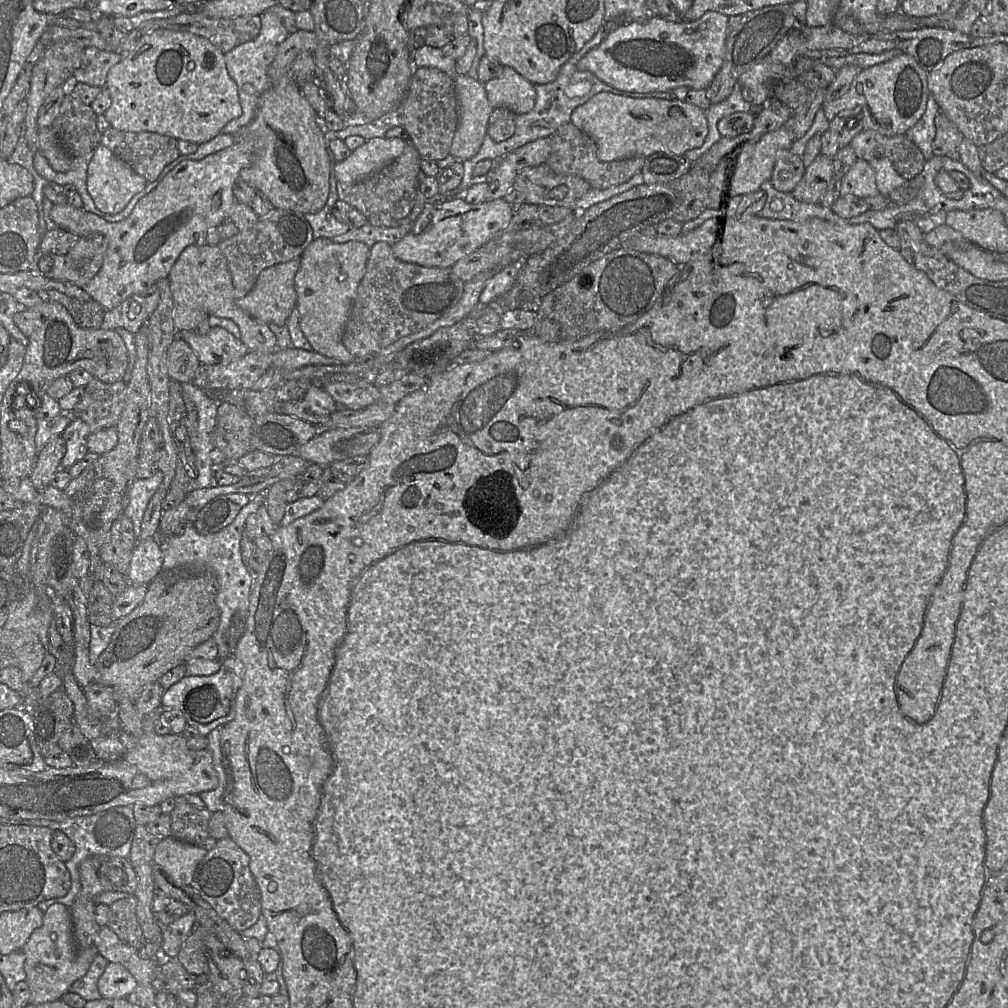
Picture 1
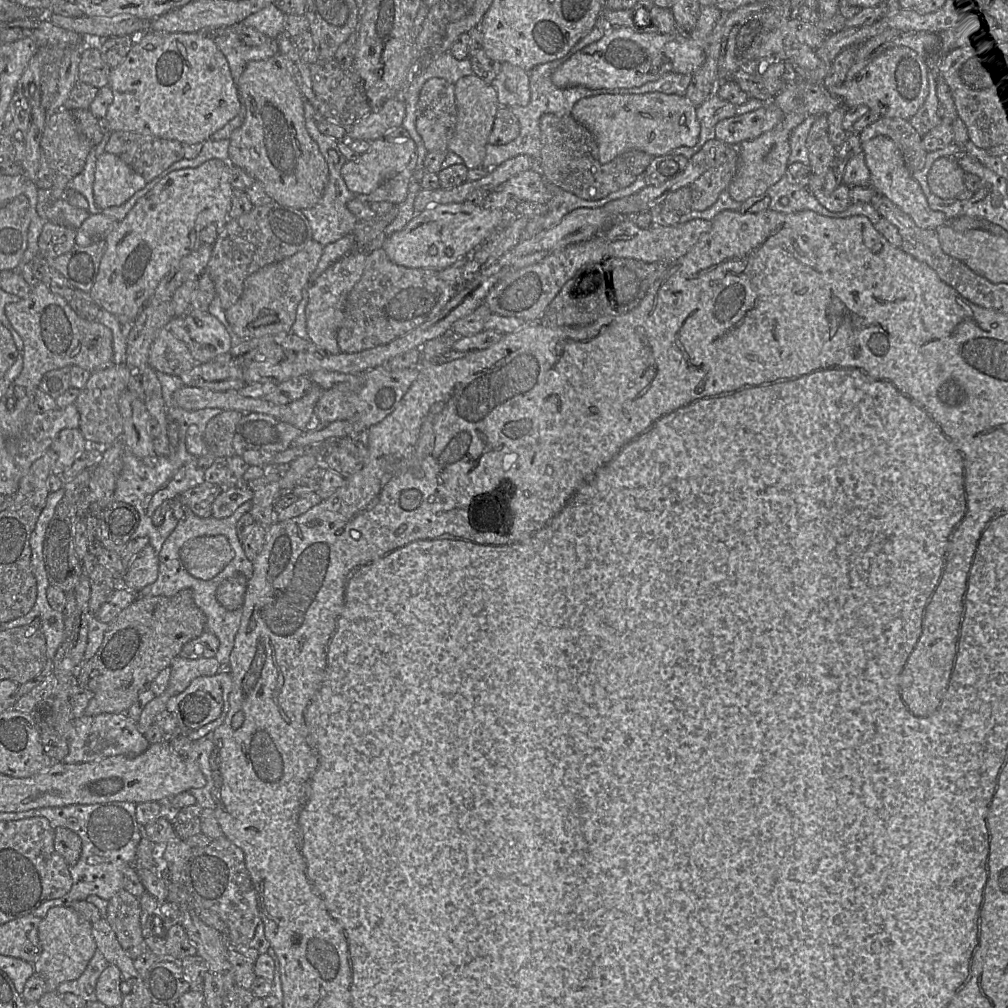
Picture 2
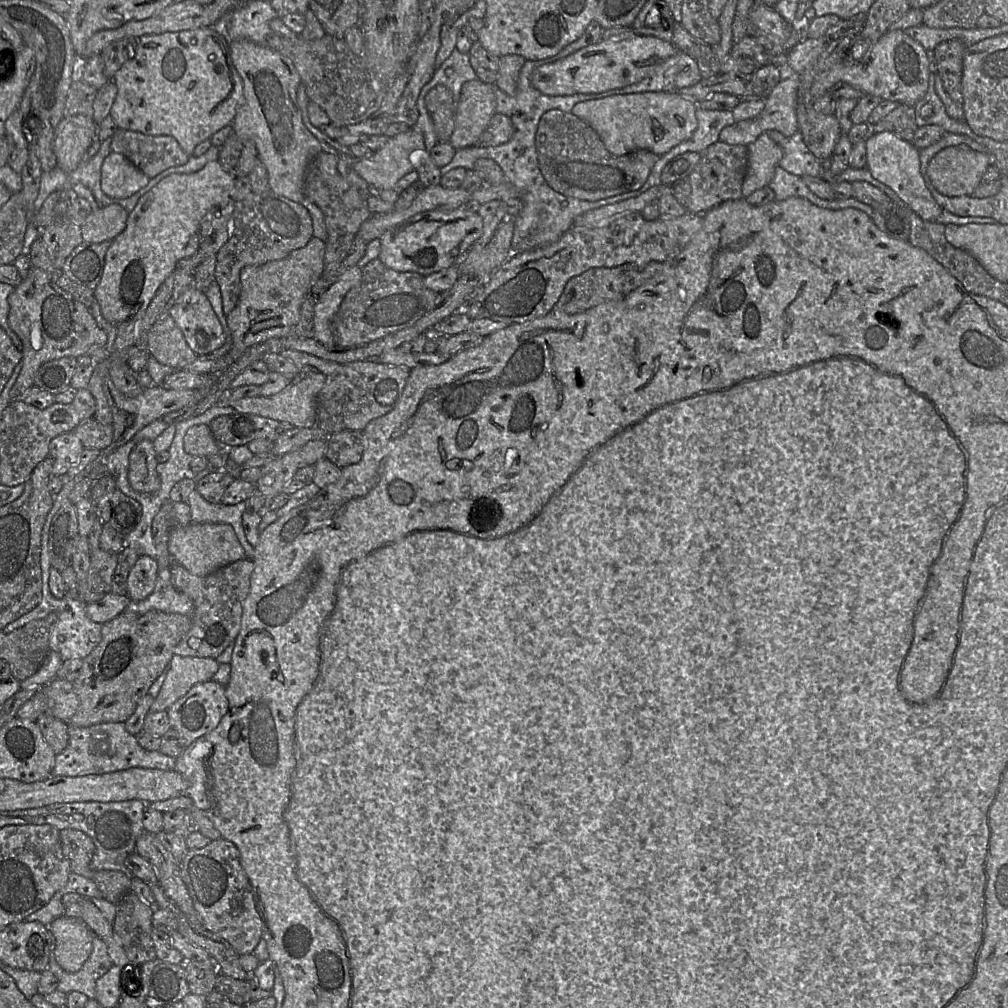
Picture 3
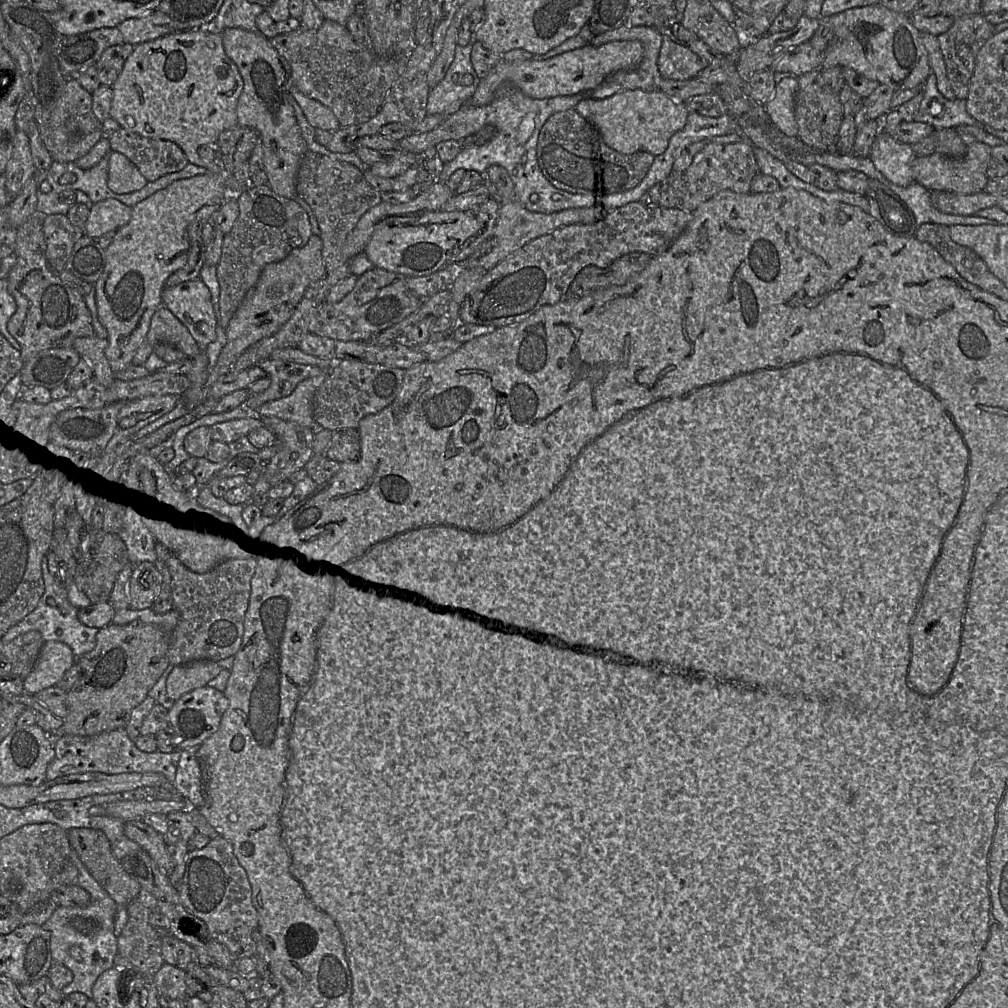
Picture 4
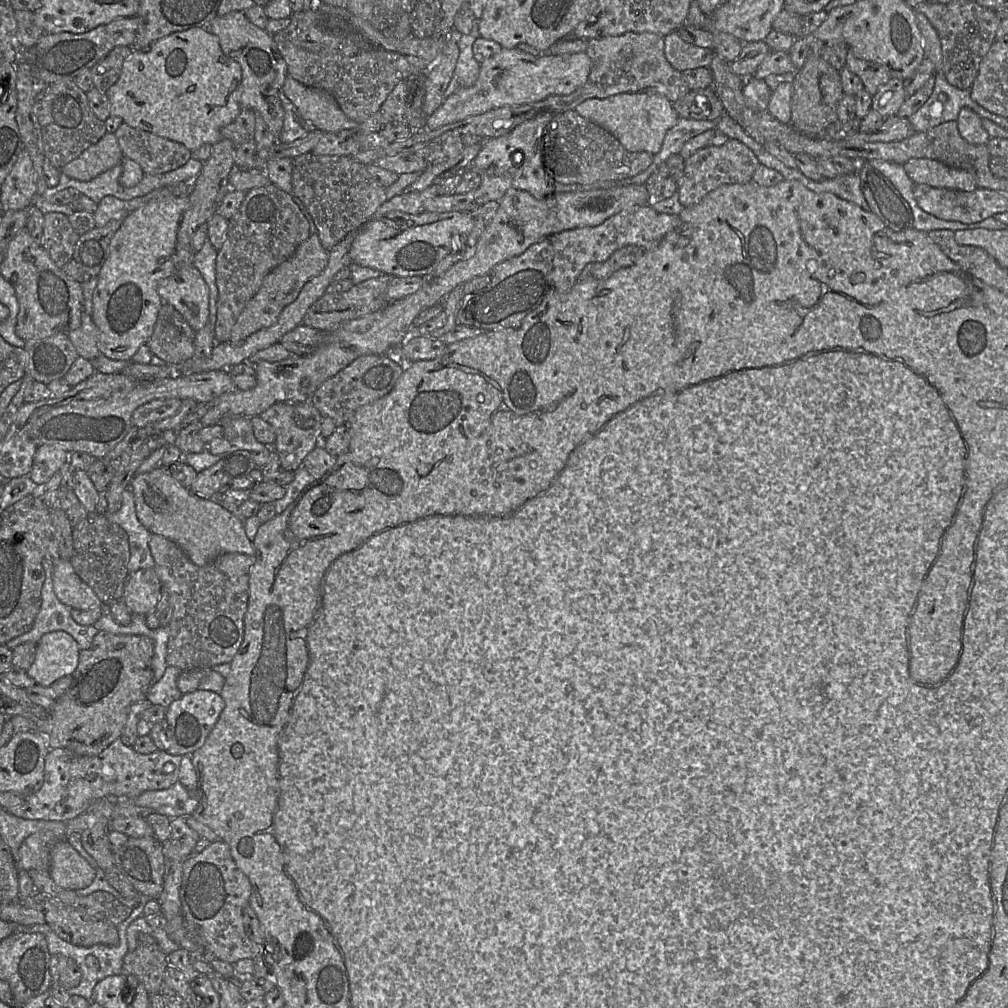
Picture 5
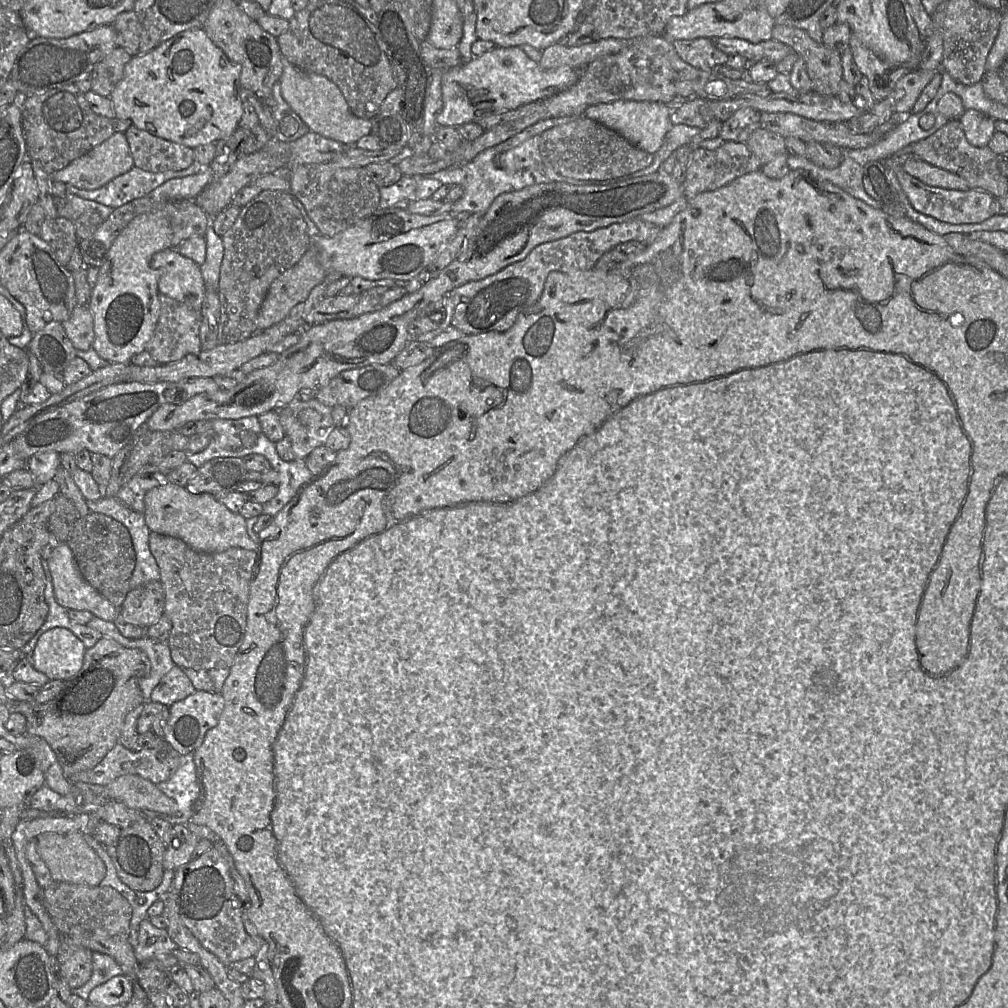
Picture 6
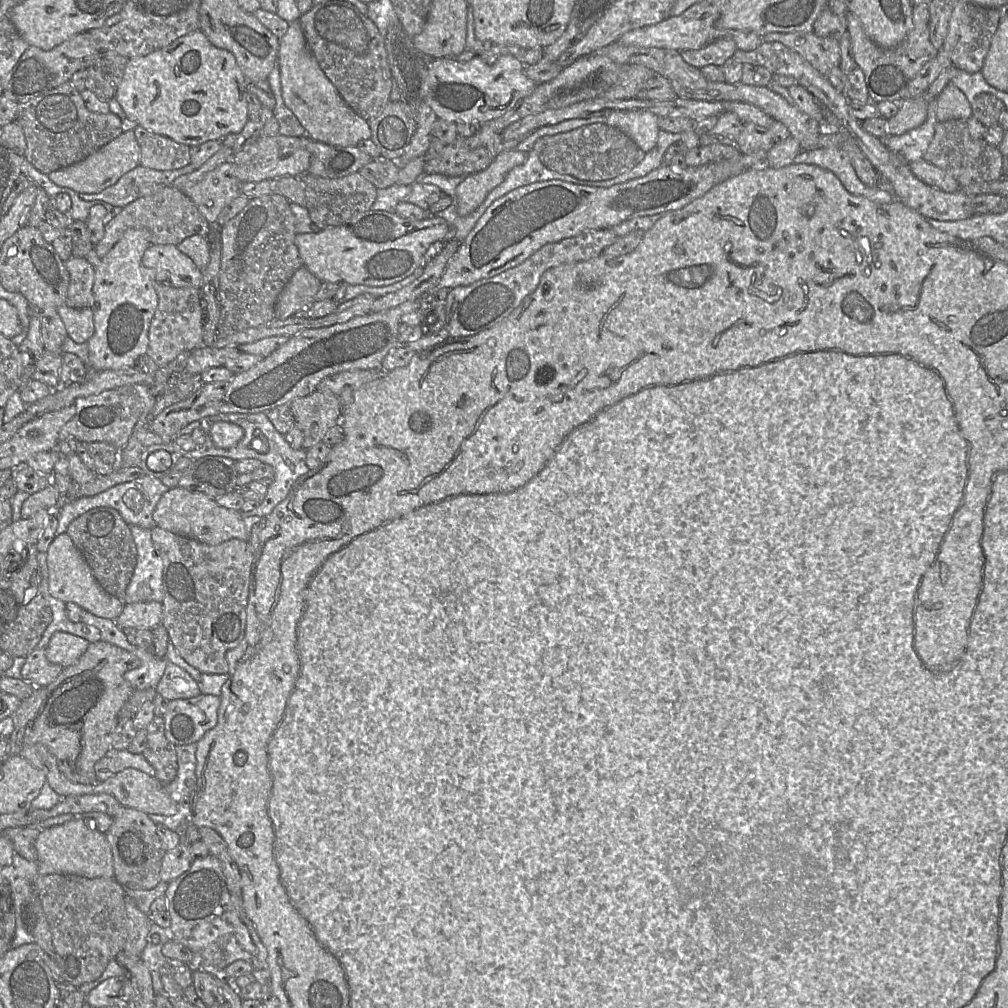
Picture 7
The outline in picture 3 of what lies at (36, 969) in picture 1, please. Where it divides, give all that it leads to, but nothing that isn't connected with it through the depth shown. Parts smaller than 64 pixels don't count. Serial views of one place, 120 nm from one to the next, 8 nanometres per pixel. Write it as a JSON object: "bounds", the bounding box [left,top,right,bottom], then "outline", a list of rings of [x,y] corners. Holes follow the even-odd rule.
{"bounds":[48,916,94,973],"outline":[[[61,916],[48,926],[55,939],[54,955],[58,965],[76,973],[92,952],[94,933],[80,918]]]}

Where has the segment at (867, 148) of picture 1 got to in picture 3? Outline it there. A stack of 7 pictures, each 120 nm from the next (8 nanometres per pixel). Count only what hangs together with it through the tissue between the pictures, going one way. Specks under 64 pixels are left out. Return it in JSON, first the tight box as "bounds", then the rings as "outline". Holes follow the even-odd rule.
{"bounds":[870,104,917,143],"outline":[[[900,104],[880,121],[871,125],[870,132],[892,132],[899,138],[912,143],[917,128],[915,107]]]}

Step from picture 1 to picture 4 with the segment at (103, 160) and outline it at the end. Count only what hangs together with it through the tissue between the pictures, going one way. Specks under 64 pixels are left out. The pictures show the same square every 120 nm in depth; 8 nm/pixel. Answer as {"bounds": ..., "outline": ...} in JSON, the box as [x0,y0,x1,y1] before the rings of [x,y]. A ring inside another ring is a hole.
{"bounds":[107,152,147,194],"outline":[[[111,152],[108,167],[107,186],[116,194],[126,194],[142,189],[147,179],[123,154]]]}

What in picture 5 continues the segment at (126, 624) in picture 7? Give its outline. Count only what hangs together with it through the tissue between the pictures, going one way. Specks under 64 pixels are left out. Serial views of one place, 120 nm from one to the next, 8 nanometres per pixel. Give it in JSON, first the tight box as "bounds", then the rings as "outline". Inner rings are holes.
{"bounds":[123,568,162,615],"outline":[[[143,568],[129,574],[123,598],[132,614],[147,615],[155,609],[161,592],[162,585],[154,568]]]}

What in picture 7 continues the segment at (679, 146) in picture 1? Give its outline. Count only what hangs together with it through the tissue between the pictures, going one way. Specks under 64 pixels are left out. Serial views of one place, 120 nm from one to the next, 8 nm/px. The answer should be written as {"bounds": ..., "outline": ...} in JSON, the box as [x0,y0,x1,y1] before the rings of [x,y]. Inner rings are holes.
{"bounds":[605,110,660,153],"outline":[[[610,110],[605,115],[606,123],[623,131],[645,153],[656,145],[660,131],[659,116],[639,110]]]}

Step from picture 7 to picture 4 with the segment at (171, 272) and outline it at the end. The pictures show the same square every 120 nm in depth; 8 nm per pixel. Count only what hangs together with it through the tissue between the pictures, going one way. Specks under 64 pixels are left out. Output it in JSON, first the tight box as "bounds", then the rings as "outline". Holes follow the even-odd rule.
{"bounds":[162,277,217,350],"outline":[[[200,277],[164,287],[162,305],[188,329],[201,350],[216,340],[217,320],[208,287]]]}

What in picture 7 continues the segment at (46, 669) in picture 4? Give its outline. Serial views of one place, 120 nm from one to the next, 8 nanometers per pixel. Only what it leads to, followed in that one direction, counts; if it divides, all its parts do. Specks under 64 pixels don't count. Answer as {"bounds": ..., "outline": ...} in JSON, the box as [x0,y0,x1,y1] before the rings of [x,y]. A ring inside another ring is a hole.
{"bounds":[45,632,89,668],"outline":[[[55,632],[45,648],[45,655],[49,662],[67,668],[78,661],[89,644],[86,639],[79,636]]]}

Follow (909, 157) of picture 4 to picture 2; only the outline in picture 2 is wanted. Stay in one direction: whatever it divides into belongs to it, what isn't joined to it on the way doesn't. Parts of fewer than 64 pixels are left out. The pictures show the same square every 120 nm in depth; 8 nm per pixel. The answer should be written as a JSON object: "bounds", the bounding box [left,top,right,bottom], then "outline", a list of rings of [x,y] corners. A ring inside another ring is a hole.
{"bounds":[862,136,948,229],"outline":[[[877,136],[862,144],[866,164],[870,170],[870,182],[878,194],[891,200],[904,213],[908,214],[914,223],[922,229],[937,229],[948,223],[948,217],[941,211],[929,207],[927,198],[917,180],[913,178],[895,143],[886,136]]]}

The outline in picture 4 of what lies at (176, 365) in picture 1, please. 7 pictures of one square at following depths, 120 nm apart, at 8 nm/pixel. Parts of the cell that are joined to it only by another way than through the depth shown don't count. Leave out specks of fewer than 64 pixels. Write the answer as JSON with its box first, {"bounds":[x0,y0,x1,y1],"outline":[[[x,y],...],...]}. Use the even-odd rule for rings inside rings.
{"bounds":[146,305,201,359],"outline":[[[161,305],[151,318],[146,342],[152,345],[171,344],[181,350],[188,359],[196,357],[201,351],[188,329],[164,305]]]}

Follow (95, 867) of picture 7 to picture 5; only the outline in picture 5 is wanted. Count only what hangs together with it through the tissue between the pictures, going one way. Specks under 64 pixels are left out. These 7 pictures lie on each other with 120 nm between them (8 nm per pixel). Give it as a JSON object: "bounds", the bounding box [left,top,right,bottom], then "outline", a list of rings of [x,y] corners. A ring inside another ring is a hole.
{"bounds":[49,840,96,890],"outline":[[[59,840],[53,846],[49,873],[60,888],[70,890],[89,886],[96,875],[95,869],[67,840]]]}

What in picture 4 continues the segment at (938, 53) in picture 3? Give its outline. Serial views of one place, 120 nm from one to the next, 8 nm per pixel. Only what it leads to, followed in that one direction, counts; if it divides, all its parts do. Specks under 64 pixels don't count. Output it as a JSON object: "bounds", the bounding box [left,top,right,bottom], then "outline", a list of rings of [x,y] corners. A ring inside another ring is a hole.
{"bounds":[937,13,994,99],"outline":[[[979,13],[954,18],[952,26],[937,36],[946,67],[947,79],[956,99],[966,99],[977,53],[994,34],[994,25],[985,19],[984,14]]]}

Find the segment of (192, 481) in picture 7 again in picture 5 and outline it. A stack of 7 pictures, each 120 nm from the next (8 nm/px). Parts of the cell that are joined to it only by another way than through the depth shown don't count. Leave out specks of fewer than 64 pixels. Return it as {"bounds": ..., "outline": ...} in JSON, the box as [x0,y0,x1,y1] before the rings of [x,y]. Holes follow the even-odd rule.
{"bounds":[190,450,257,499],"outline":[[[238,450],[220,459],[213,466],[199,472],[190,490],[201,498],[210,499],[225,485],[248,477],[257,468],[251,452]]]}

